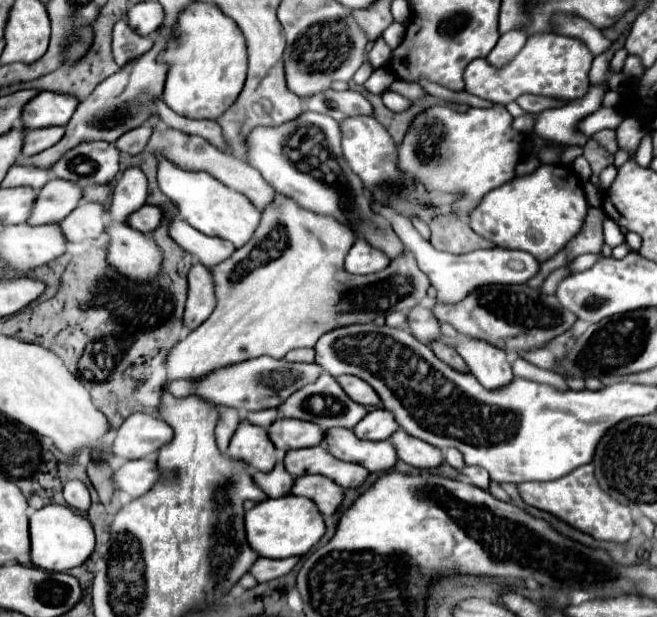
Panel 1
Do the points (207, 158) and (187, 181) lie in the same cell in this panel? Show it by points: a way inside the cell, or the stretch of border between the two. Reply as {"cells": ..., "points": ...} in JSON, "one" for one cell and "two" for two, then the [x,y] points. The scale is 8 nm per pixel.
{"cells":"two","points":[[160,153],[170,158],[174,165],[180,166],[185,170],[208,172],[211,176],[217,178],[219,182],[233,190]]}

